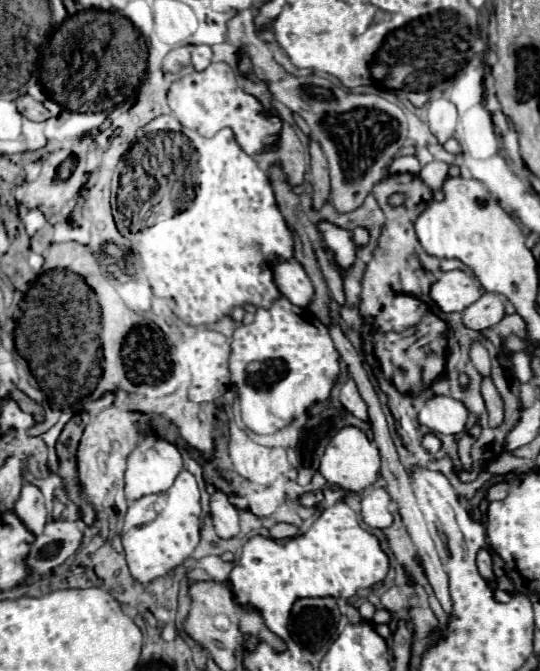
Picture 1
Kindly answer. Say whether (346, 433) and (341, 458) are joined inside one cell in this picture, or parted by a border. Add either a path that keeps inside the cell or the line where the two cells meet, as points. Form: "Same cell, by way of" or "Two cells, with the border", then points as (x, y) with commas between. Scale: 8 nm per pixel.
Same cell, by way of (345, 446)

